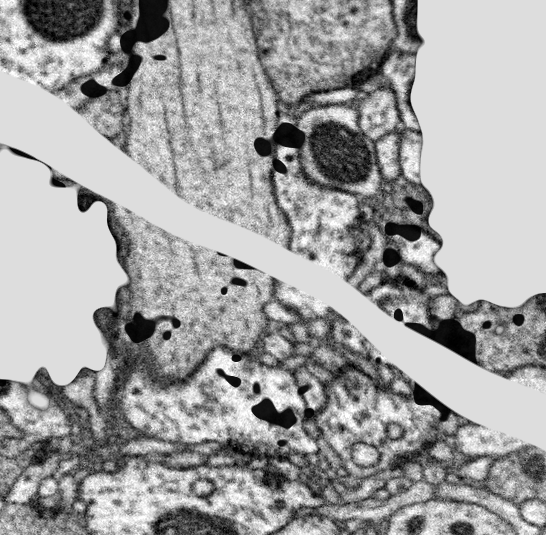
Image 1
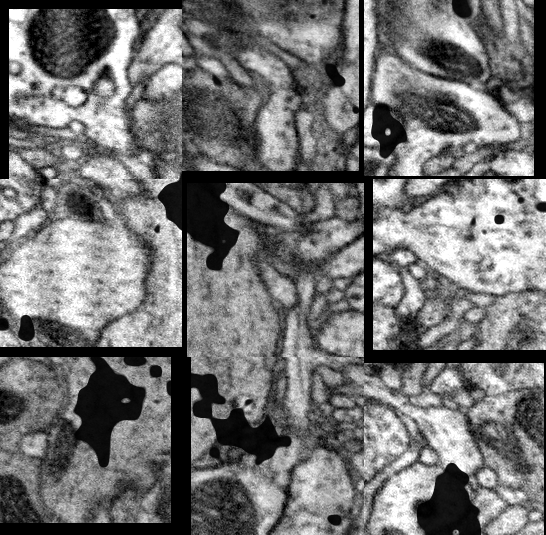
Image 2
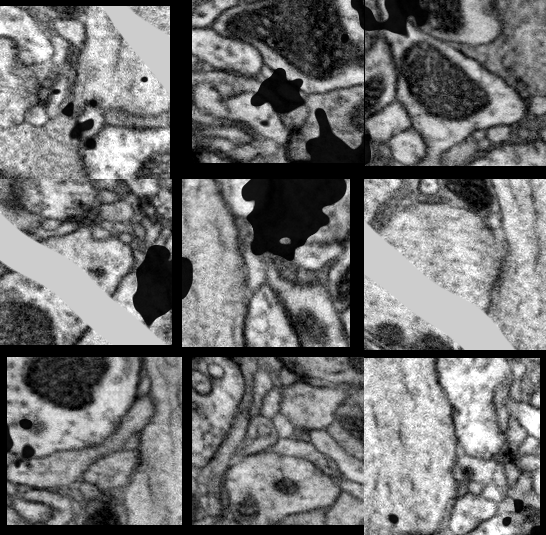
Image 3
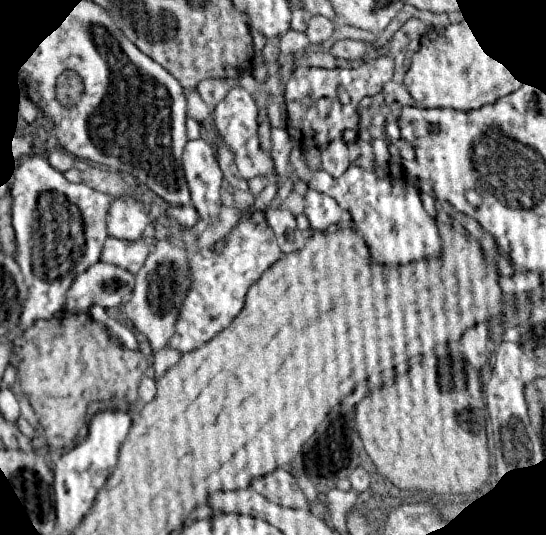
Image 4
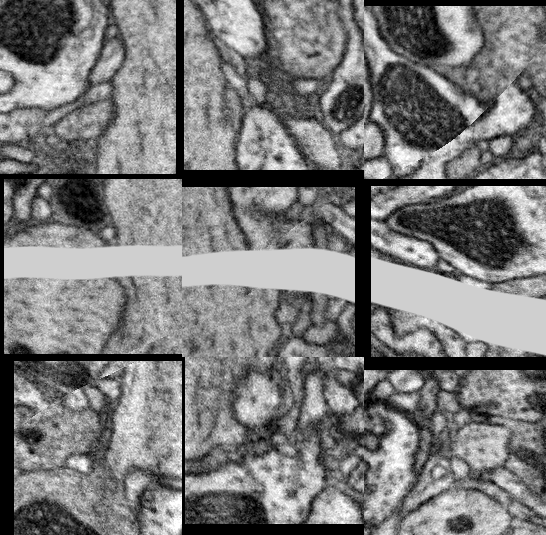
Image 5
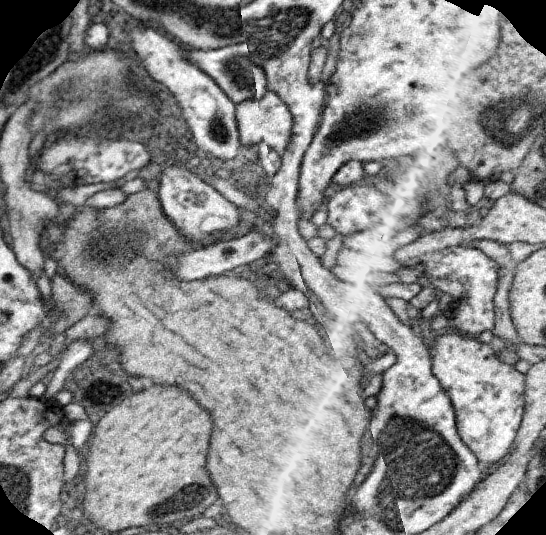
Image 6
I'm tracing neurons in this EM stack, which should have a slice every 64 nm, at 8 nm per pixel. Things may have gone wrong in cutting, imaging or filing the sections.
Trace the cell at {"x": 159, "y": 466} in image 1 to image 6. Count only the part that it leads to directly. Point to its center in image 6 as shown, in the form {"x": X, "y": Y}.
{"x": 410, "y": 469}

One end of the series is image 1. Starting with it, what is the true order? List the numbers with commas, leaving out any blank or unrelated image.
1, 4, 3, 5, 6, 2

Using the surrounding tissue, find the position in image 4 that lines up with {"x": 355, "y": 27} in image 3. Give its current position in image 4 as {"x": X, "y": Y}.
{"x": 99, "y": 93}

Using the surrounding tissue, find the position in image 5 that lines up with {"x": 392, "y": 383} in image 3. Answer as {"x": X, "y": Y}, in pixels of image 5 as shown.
{"x": 190, "y": 213}

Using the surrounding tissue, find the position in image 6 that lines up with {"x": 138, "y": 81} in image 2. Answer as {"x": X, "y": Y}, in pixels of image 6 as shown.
{"x": 34, "y": 262}

